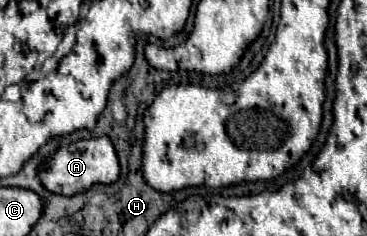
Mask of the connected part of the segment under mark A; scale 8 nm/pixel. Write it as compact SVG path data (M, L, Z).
M107 135L103 137L95 137L95 139L87 139L87 141L75 141L69 143L65 147L59 147L53 157L47 163L47 169L43 169L39 173L43 185L59 195L65 197L73 197L77 193L89 191L93 185L109 185L113 181L117 181L121 169L119 169L119 159L115 153L115 147L111 143L111 139Z

